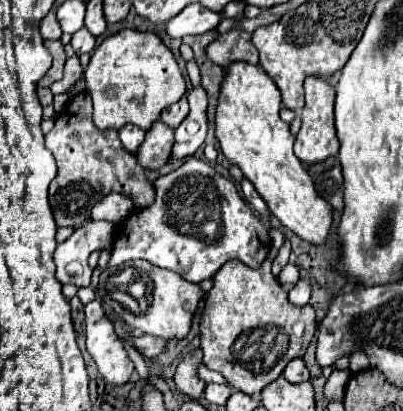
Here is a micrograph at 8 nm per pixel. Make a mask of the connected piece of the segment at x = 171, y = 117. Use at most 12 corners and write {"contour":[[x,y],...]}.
{"contour":[[188,101],[178,103],[162,111],[160,121],[168,127],[178,127],[188,115]]}

